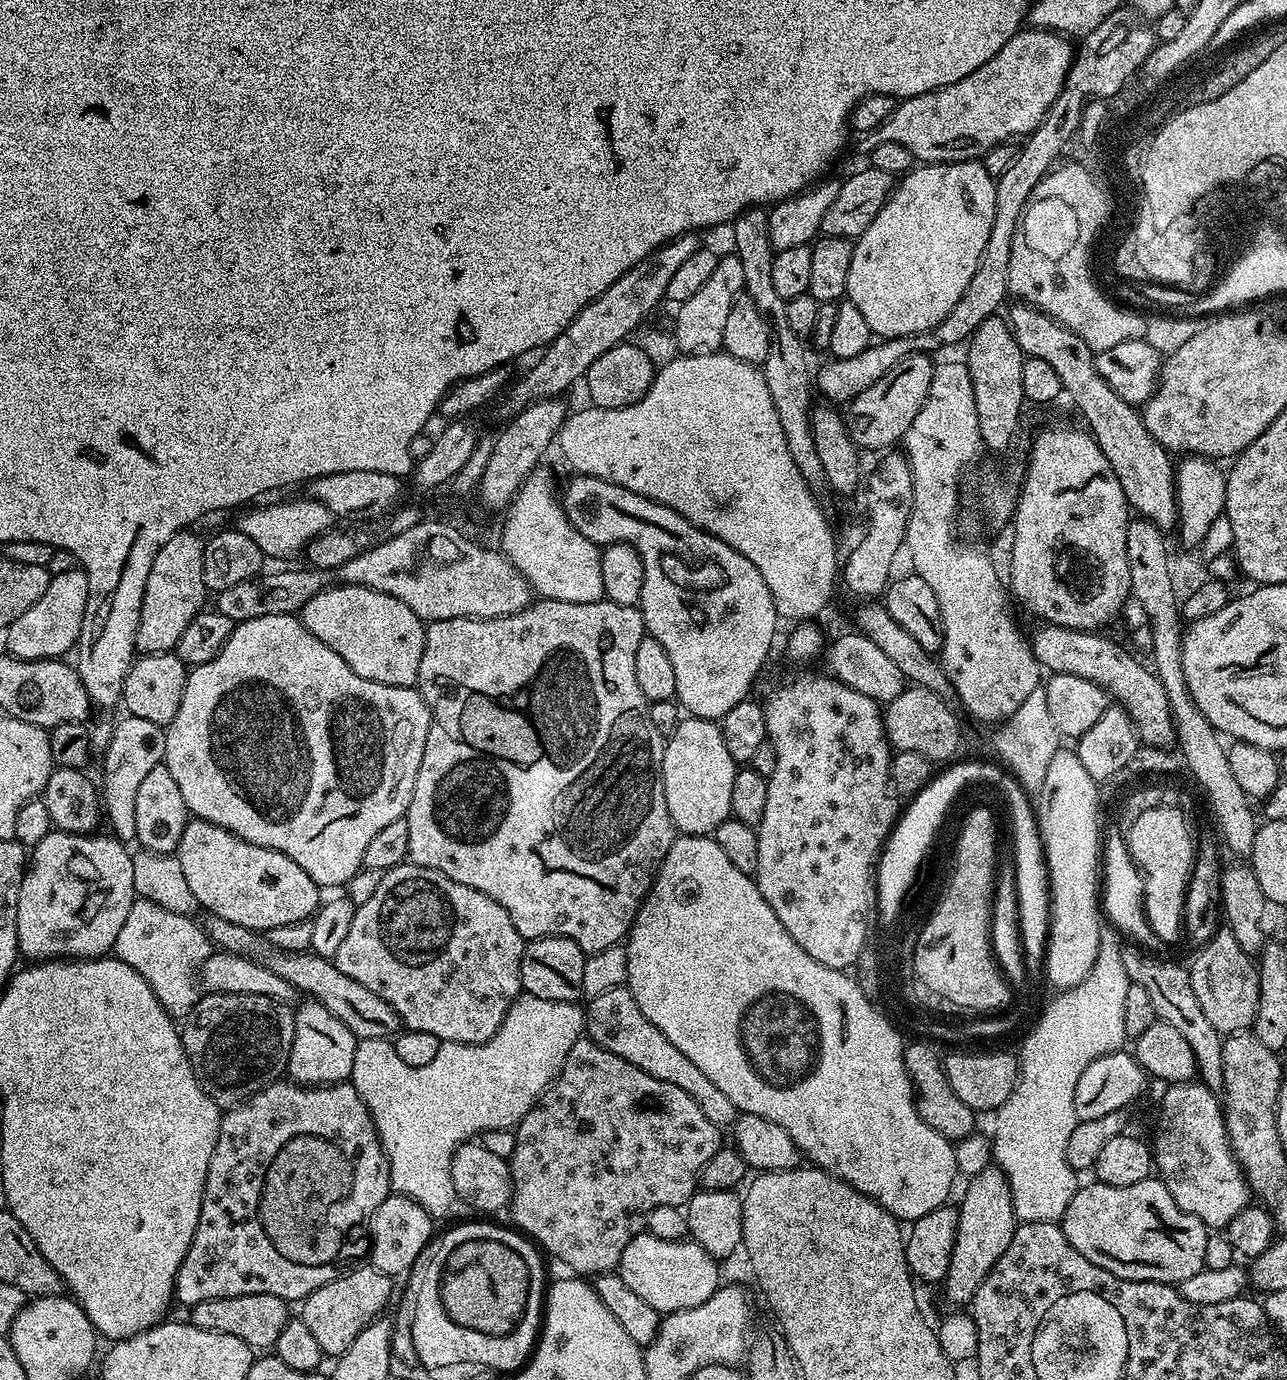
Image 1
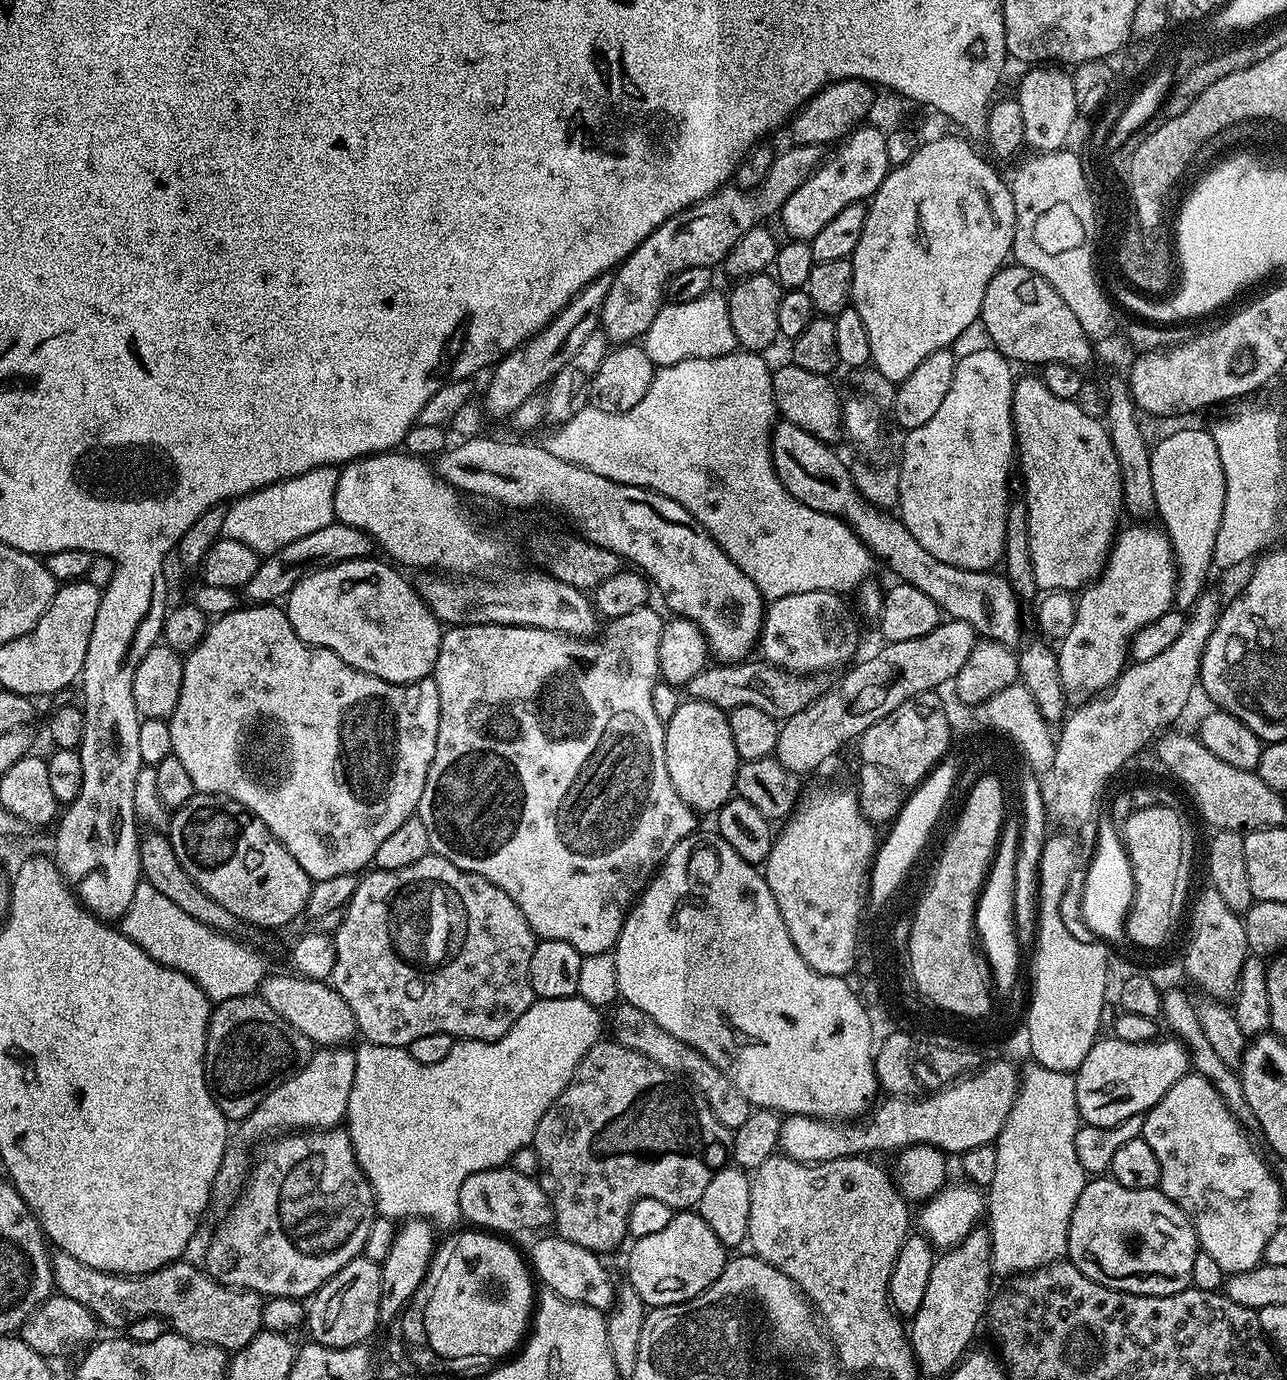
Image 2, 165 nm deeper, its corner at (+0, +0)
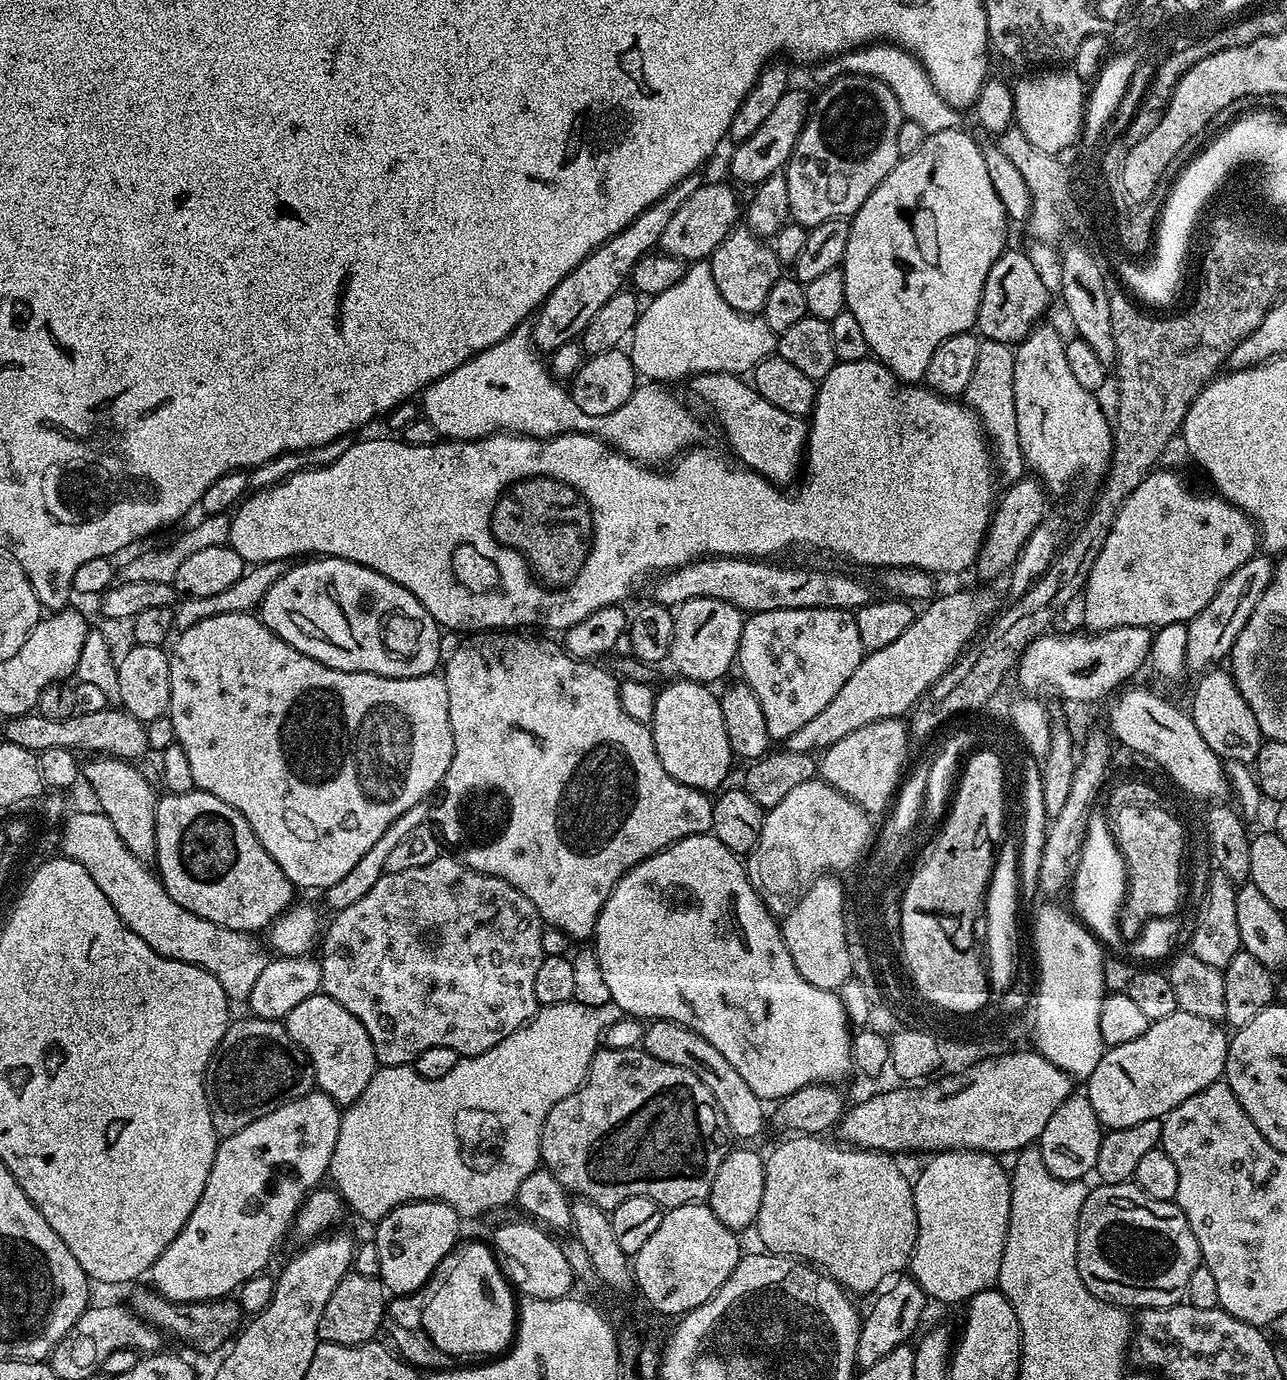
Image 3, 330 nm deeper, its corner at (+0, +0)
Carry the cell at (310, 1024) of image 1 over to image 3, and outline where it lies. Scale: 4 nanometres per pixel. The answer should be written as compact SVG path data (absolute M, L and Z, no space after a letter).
M314 1090L286 1106L278 1106L270 1114L242 1126L238 1134L223 1137L217 1143L214 1166L210 1166L210 1178L194 1214L182 1226L178 1238L166 1246L166 1250L154 1262L150 1270L151 1287L167 1300L179 1304L196 1304L199 1300L228 1298L250 1278L261 1275L272 1260L276 1247L284 1235L296 1223L296 1216L308 1193L329 1175L334 1146L338 1142L341 1105L326 1093Z

